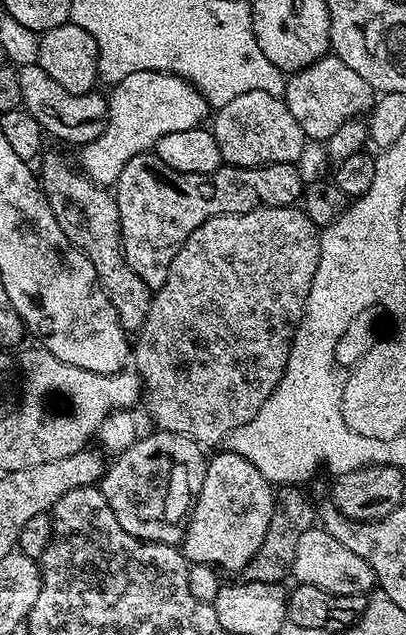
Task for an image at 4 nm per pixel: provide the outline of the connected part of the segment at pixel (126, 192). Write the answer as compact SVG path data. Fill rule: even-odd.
M141 152L136 158L132 158L132 162L128 162L128 166L124 166L124 170L120 174L120 178L116 181L116 199L118 209L120 210L120 222L122 223L122 249L126 255L128 266L132 266L132 270L136 270L136 274L140 274L140 278L144 278L144 282L152 290L157 290L164 286L164 282L168 282L168 270L172 266L172 262L176 258L178 251L184 247L186 239L200 227L204 222L208 222L213 216L239 216L242 212L250 212L252 209L263 208L288 208L297 205L303 199L304 179L297 172L294 164L266 164L263 168L231 168L223 166L218 168L211 176L201 176L200 174L184 174L172 170L168 166L164 166L164 162L160 162L160 158L156 154L150 152Z

